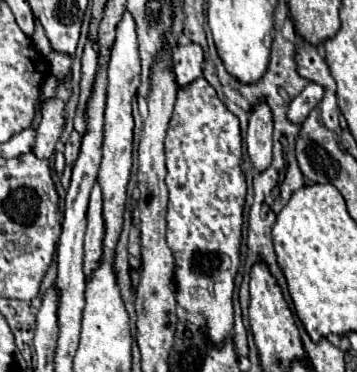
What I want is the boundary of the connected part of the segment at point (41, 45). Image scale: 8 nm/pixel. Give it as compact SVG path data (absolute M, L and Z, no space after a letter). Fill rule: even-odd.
M36 22L36 32L34 32L34 36L32 36L32 42L34 42L36 50L38 50L42 56L48 56L48 54L52 52L50 42L48 42L48 38L46 38L46 34L44 34L44 30L42 30L42 26L40 26L40 22Z

